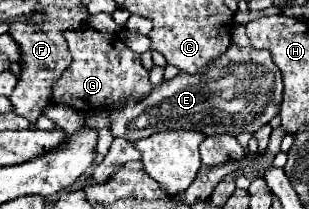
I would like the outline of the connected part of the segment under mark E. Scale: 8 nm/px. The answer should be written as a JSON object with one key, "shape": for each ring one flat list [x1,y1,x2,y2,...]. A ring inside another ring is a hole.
{"shape":[[231,45,217,61,211,61,203,73,179,73,171,81,155,85,149,97,141,101,125,101,121,109,113,109,109,115,109,129,113,137,127,135,129,141,145,139,163,129,191,129,205,135,241,131,255,133,267,125,281,107,283,79,281,71,271,59,267,49,253,49,251,45]]}

